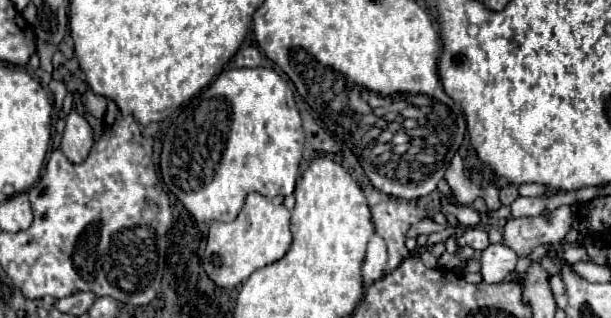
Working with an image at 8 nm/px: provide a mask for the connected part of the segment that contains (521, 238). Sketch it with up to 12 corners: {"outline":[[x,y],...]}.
{"outline":[[577,213],[507,219],[503,245],[519,257],[561,241]]}

